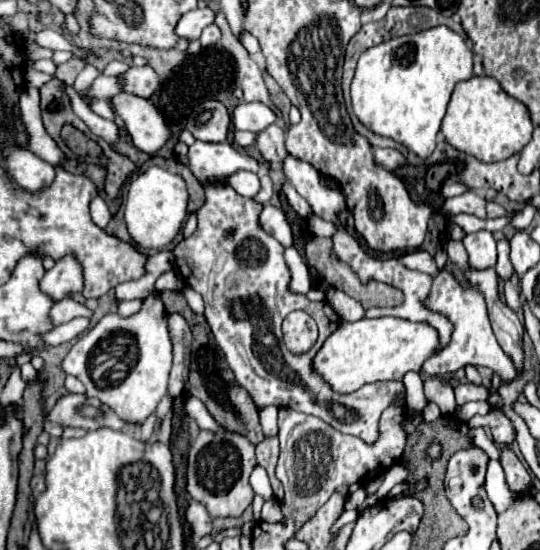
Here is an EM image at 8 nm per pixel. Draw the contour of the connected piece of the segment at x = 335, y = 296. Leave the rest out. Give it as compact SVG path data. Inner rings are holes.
M337 289L327 291L327 303L339 313L343 321L359 321L365 315L365 309L361 307L361 303L357 303L355 299L351 299L349 295Z

